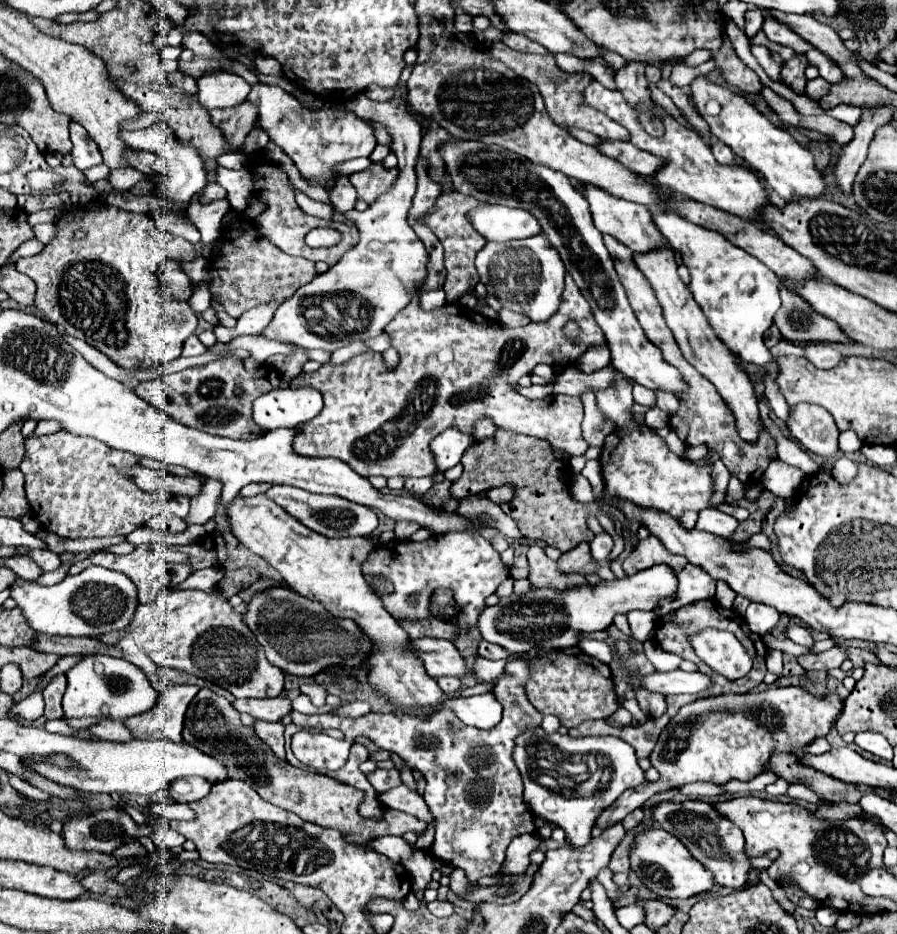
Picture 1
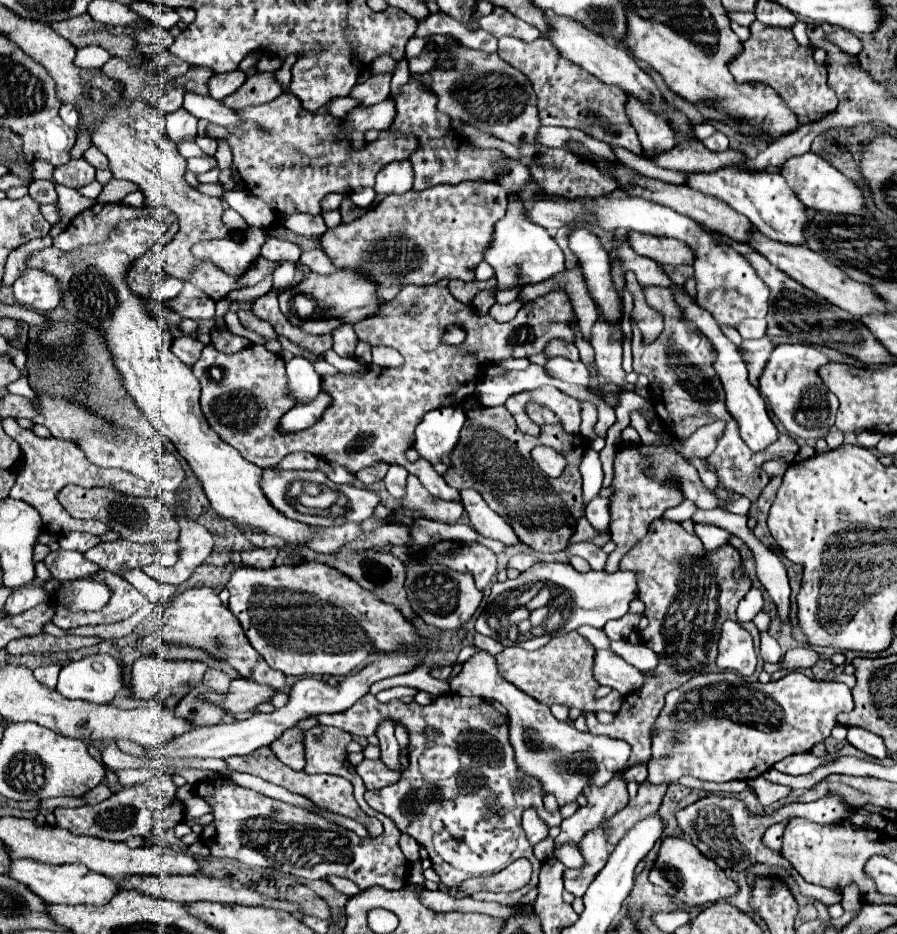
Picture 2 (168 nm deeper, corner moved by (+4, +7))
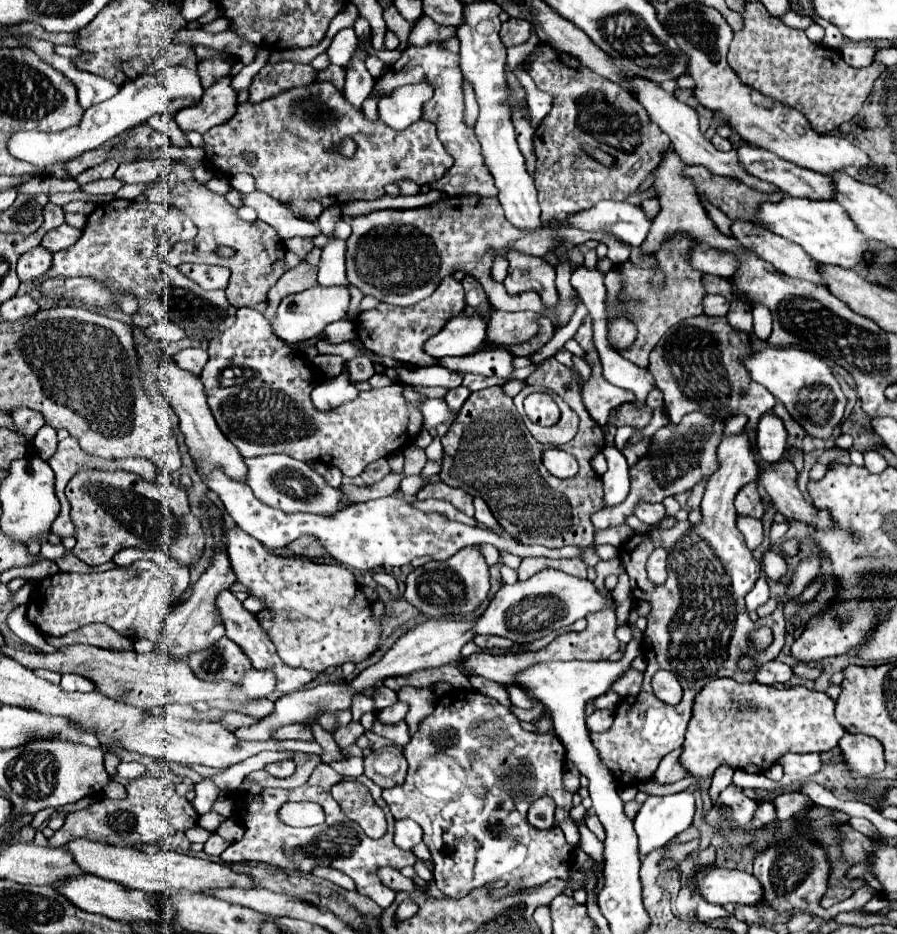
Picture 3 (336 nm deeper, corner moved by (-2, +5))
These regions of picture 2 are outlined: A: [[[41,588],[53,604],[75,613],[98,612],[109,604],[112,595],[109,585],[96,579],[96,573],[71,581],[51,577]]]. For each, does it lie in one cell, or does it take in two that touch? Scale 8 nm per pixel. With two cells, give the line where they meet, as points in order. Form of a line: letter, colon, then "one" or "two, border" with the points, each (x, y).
A: one

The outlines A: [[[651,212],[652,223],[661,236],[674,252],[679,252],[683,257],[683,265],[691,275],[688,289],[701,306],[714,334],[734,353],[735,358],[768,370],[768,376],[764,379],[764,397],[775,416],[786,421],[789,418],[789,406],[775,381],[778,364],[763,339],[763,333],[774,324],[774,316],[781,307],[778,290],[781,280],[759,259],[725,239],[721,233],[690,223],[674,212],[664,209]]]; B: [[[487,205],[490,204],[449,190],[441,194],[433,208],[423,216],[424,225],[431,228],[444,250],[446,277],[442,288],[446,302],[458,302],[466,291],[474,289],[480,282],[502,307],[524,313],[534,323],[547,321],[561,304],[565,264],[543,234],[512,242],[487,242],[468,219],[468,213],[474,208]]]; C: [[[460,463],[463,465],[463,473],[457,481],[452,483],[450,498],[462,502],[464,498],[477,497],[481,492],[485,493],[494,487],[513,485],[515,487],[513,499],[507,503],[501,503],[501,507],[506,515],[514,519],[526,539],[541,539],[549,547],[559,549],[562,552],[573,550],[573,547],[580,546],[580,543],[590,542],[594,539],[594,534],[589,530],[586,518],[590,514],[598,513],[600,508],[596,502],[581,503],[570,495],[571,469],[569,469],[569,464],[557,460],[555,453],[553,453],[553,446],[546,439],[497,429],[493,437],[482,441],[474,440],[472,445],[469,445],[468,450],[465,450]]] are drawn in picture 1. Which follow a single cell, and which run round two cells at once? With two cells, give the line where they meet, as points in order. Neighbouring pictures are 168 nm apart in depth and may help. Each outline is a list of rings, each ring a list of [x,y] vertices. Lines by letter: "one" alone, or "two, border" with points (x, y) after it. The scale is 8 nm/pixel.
A: one
B: two, border (488, 242), (476, 253), (474, 258), (475, 270), (480, 281)
C: one

